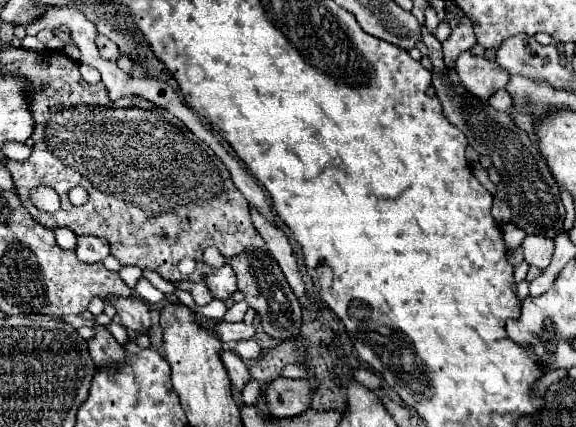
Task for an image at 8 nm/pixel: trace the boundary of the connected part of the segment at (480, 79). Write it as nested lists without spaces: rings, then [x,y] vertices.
[[[463,52],[457,58],[455,72],[461,86],[469,94],[475,94],[481,102],[487,102],[499,88],[505,88],[509,82],[509,74],[497,62],[489,62],[483,56],[473,56],[471,52]]]

